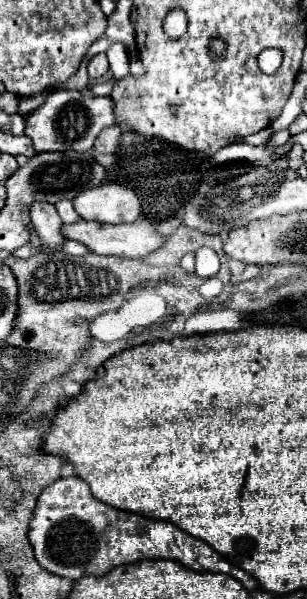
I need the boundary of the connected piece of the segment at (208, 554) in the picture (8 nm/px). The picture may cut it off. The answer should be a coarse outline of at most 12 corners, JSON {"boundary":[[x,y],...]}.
{"boundary":[[80,476],[40,494],[38,564],[74,582],[144,558],[232,572],[204,540],[96,500]]}

